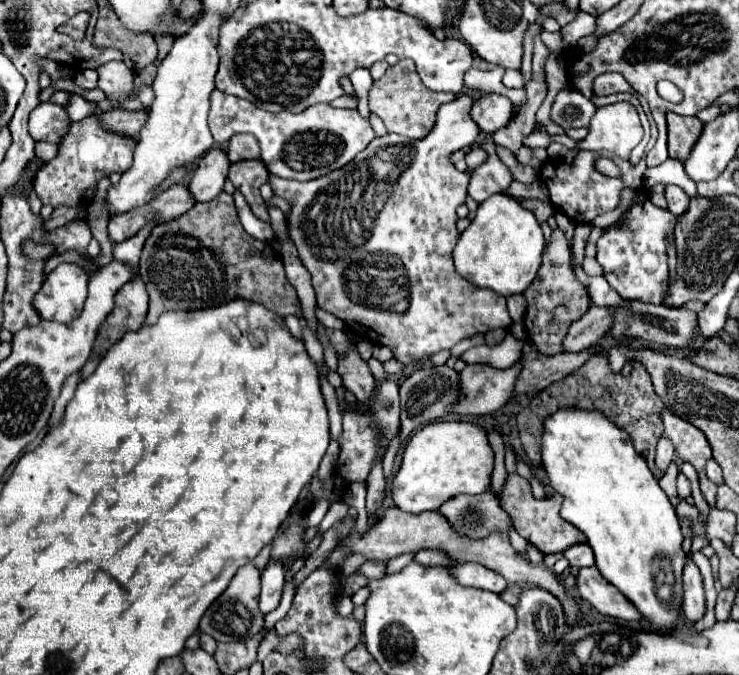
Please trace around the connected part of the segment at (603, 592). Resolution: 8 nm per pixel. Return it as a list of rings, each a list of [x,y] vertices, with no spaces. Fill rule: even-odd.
[[[595,566],[583,568],[579,572],[577,588],[579,588],[581,598],[593,604],[601,614],[613,616],[619,620],[633,620],[633,622],[641,620],[639,610],[635,610],[635,606],[627,602],[627,598],[619,594],[619,590],[615,590],[615,586],[611,586],[599,574],[599,570],[595,570]]]

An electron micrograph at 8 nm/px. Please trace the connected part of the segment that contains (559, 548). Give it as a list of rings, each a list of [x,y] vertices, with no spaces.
[[[509,476],[507,484],[501,492],[501,496],[505,498],[503,510],[507,510],[507,514],[513,518],[513,526],[515,530],[531,544],[535,544],[543,554],[551,554],[551,552],[563,552],[573,544],[581,544],[585,542],[585,534],[579,532],[575,526],[571,526],[567,520],[563,520],[559,516],[559,508],[561,508],[561,498],[559,494],[553,494],[551,498],[533,498],[531,494],[531,486],[525,478],[521,476]]]

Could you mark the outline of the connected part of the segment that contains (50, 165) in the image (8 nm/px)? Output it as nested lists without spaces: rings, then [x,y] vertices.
[[[99,116],[85,118],[83,122],[71,124],[67,138],[61,142],[61,150],[57,158],[43,164],[33,180],[33,188],[39,194],[43,204],[57,206],[77,206],[83,202],[83,194],[87,190],[95,190],[97,182],[111,172],[125,172],[133,162],[135,138],[119,136],[107,132],[99,124]]]

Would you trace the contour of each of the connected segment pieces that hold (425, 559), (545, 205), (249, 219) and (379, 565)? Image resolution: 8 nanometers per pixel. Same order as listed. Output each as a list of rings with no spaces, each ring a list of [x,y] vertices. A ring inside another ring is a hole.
[[[423,549],[415,554],[414,560],[424,566],[456,566],[457,562],[438,550]]]
[[[519,200],[519,204],[535,214],[539,224],[548,220],[554,214],[554,207],[550,201],[540,200]],[[539,218],[539,219],[538,219]]]
[[[239,190],[233,192],[233,200],[235,200],[235,208],[237,208],[237,214],[239,214],[239,220],[243,224],[243,228],[253,236],[253,238],[259,238],[263,242],[273,242],[275,238],[275,232],[271,228],[271,224],[267,222],[261,222],[249,208],[247,200],[243,198],[243,194]]]
[[[367,560],[367,562],[359,568],[359,572],[365,574],[367,578],[383,578],[383,576],[387,574],[385,568],[387,568],[387,562],[373,562],[373,560]]]

